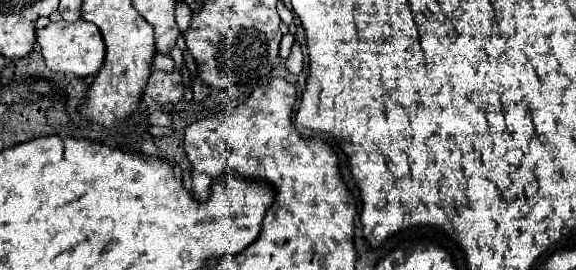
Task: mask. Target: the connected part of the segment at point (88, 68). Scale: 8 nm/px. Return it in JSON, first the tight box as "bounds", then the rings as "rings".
{"bounds":[37,19,105,79],"rings":[[[79,19],[75,23],[67,23],[67,21],[49,23],[45,29],[37,31],[37,43],[41,45],[45,65],[51,71],[71,73],[81,79],[99,73],[99,69],[103,67],[103,61],[105,61],[105,43],[103,43],[99,27],[95,23],[89,23],[83,19]]]}

